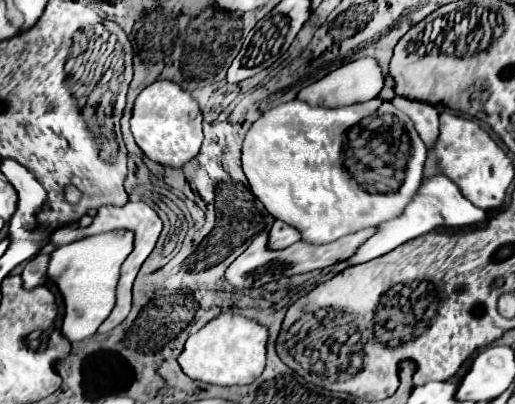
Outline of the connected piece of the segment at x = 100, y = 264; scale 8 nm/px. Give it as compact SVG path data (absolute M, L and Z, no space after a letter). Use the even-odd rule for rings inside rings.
M119 229L101 235L91 235L81 241L73 241L51 253L47 273L59 275L55 281L65 303L61 331L69 341L83 341L91 337L99 329L99 325L109 317L109 313L115 307L115 287L119 281L119 271L131 251L133 233Z

